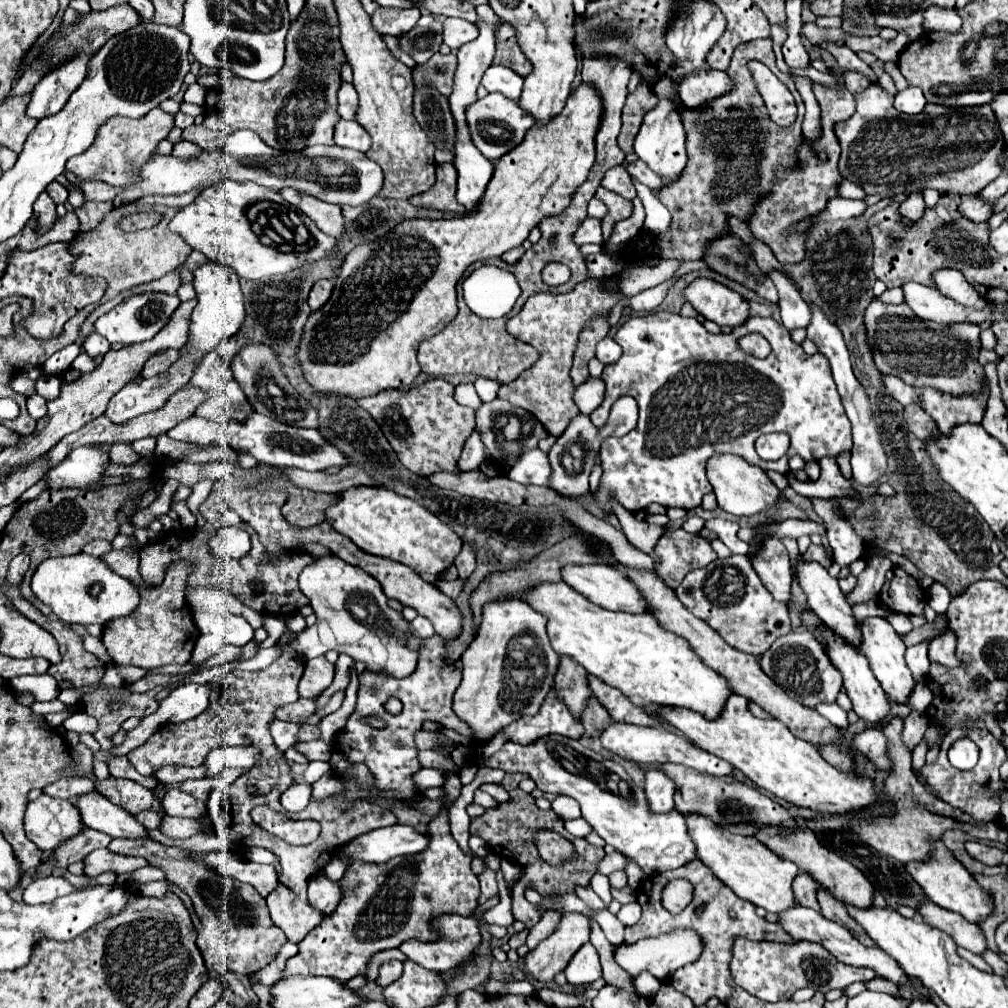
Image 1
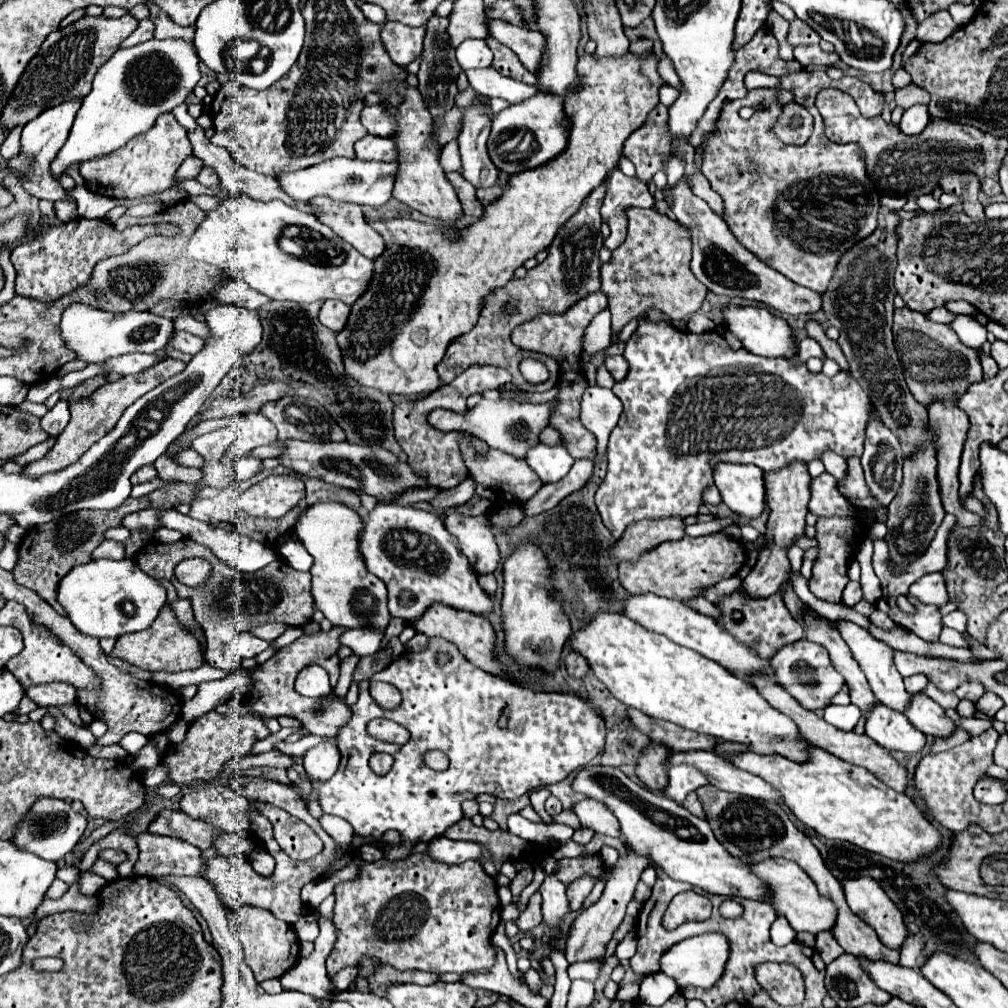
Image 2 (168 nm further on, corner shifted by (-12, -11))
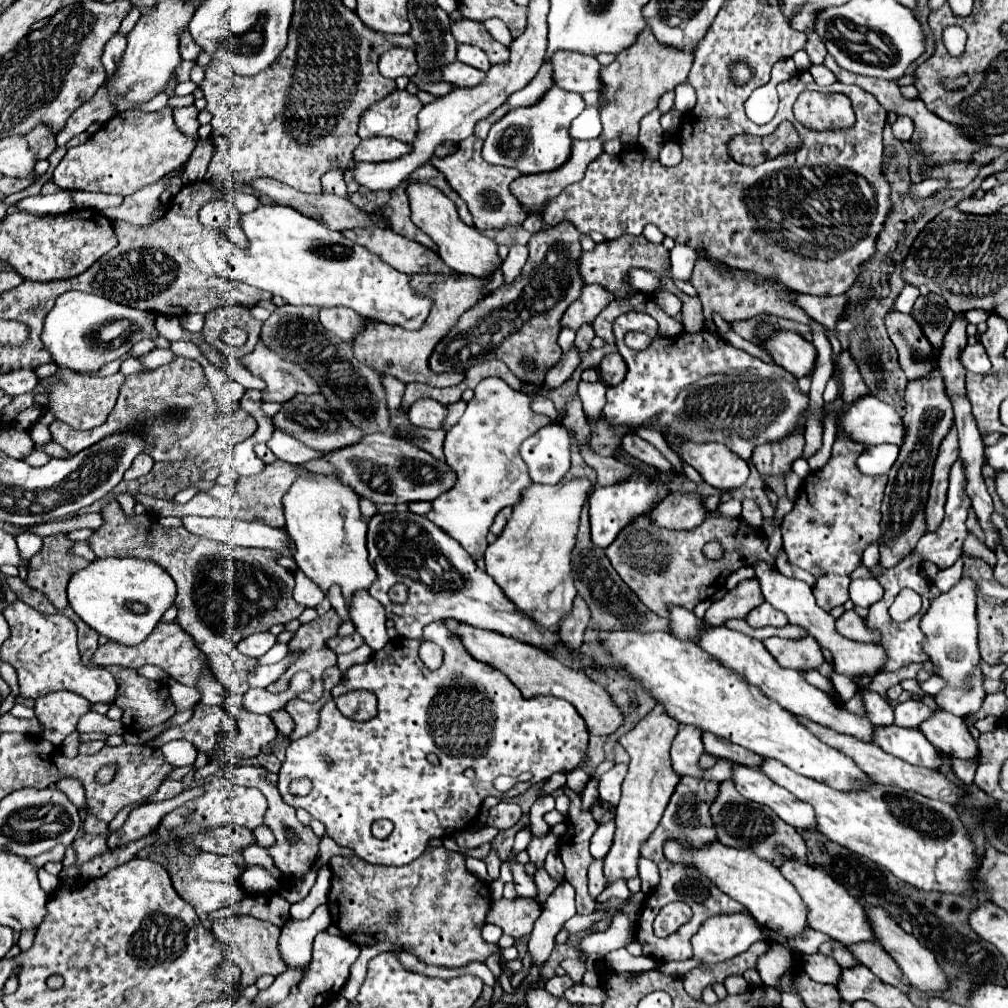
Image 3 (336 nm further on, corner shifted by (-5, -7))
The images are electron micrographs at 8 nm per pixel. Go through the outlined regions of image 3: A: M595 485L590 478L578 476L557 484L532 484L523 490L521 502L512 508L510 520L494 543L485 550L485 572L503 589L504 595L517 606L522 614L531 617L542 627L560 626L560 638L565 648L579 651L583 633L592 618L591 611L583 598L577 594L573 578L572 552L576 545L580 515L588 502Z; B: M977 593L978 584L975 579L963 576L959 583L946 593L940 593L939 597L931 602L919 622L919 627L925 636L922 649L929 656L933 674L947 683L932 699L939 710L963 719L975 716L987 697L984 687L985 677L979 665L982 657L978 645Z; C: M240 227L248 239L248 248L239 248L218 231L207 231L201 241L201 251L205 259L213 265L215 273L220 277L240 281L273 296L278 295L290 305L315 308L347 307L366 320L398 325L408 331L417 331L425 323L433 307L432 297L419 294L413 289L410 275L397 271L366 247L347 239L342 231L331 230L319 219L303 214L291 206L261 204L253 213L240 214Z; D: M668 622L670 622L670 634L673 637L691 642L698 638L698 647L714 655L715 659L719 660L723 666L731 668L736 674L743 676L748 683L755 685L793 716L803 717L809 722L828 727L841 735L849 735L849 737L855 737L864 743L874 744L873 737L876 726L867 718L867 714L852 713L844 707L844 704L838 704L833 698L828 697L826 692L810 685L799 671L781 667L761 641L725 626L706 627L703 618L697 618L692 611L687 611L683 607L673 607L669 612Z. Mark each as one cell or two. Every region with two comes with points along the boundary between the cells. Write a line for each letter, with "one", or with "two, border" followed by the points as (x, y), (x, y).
A: two, border (577, 594), (574, 597), (569, 612), (559, 622), (560, 625)
B: one
C: one
D: one

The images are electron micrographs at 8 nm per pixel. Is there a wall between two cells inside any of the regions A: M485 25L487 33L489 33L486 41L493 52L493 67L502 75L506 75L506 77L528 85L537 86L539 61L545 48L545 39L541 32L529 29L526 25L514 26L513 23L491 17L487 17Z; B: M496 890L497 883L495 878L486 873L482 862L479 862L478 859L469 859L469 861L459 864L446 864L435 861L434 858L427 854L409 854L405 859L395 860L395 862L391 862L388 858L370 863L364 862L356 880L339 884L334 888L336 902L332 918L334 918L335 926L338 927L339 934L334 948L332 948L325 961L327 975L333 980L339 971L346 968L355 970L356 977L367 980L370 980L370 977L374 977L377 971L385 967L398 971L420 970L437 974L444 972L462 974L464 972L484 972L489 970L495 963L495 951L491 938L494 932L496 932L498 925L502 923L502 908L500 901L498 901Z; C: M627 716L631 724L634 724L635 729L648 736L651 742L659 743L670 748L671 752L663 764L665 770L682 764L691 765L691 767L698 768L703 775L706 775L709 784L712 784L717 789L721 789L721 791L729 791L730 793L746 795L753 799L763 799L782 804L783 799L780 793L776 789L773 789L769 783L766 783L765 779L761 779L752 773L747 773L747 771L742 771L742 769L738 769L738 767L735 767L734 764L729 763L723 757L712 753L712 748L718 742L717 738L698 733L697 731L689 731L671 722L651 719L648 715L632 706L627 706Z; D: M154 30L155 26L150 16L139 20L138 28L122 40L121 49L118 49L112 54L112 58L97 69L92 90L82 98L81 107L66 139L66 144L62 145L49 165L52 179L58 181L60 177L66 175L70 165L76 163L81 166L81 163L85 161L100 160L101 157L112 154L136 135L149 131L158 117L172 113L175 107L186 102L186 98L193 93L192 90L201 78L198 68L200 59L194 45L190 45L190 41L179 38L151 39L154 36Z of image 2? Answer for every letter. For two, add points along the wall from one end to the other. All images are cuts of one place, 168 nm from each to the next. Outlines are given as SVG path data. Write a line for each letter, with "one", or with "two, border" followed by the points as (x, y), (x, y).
A: two, border (489, 37), (492, 36), (505, 44), (527, 70), (536, 74)
B: one
C: two, border (671, 750), (691, 749), (711, 750)
D: two, border (151, 39), (136, 44), (121, 48)

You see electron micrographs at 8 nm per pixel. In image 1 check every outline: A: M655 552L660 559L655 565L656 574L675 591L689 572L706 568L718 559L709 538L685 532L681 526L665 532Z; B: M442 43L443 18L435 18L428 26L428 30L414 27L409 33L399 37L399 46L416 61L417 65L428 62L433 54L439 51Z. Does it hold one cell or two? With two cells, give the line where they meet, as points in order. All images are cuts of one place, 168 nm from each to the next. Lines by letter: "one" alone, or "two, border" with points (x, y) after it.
A: one
B: one

